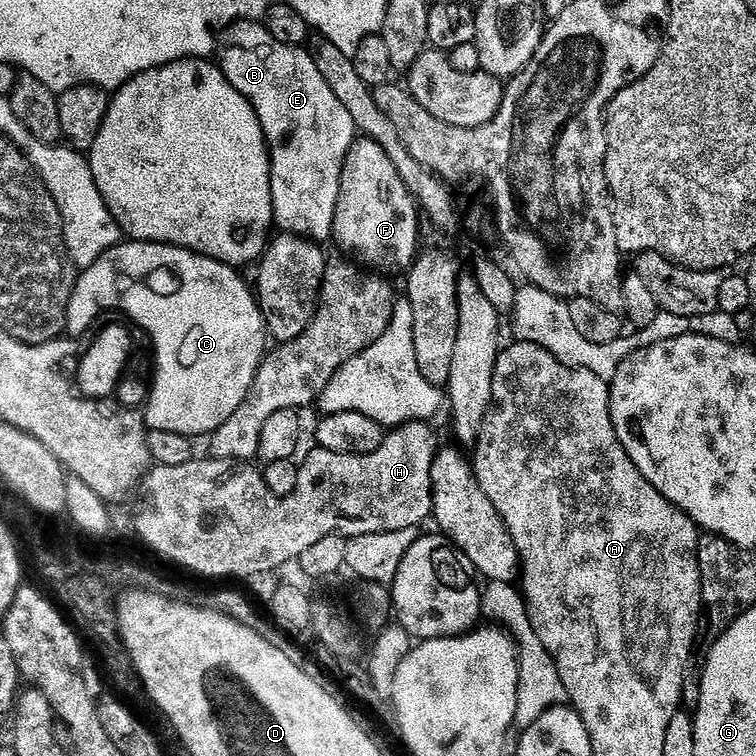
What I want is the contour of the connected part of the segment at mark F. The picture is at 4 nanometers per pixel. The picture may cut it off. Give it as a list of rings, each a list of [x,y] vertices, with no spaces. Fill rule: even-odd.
[[[360,138],[353,148],[351,145],[347,149],[340,195],[344,200],[338,198],[331,247],[340,250],[340,236],[344,236],[348,254],[357,256],[355,259],[361,265],[384,274],[410,269],[418,255],[416,243],[422,240],[422,220],[416,217],[418,201],[378,142]],[[348,184],[352,184],[352,188],[348,188]],[[348,196],[352,196],[352,204],[348,204]]]

